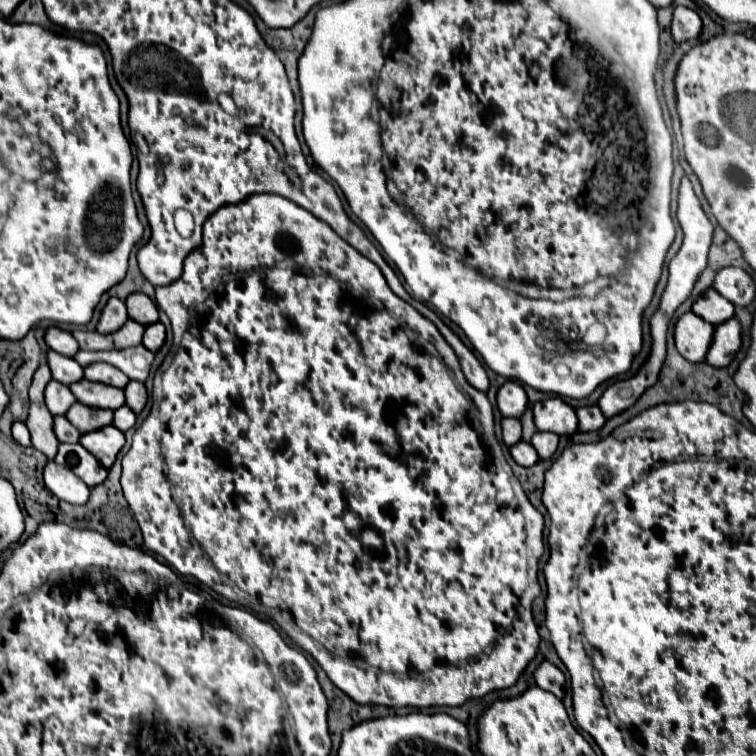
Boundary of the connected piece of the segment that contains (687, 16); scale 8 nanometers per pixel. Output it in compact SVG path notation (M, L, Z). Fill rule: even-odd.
M675 6L671 32L673 32L675 42L697 38L701 34L701 18L699 18L699 14L695 10L691 10L691 8Z

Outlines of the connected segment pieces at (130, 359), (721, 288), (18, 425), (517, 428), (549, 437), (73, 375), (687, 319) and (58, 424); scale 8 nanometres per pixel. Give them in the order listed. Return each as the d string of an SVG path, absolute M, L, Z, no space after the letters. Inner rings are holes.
M135 346L135 348L125 348L125 350L109 350L109 352L87 352L79 350L73 356L83 368L95 362L107 362L125 372L131 380L145 382L149 376L149 368L153 364L153 352L145 350L145 346ZM143 358L143 362L141 362Z
M723 268L717 272L713 280L713 288L723 294L723 298L731 300L735 306L747 306L755 298L755 282L741 268Z
M15 422L13 424L13 438L21 444L21 446L31 446L31 440L29 440L29 430L23 422Z
M503 418L501 428L503 428L505 446L513 446L521 440L521 422L519 422L519 418Z
M535 432L531 444L537 450L539 458L541 460L547 460L547 458L551 458L555 454L557 444L559 444L559 436L557 434L551 434L551 432Z
M53 350L47 352L47 362L49 362L49 368L51 368L51 374L53 374L53 380L61 382L61 384L75 384L83 378L83 368L73 360L73 358L67 358L63 354L57 354Z
M693 312L683 314L675 324L675 344L681 356L689 362L703 362L713 338L713 326L703 322Z
M55 416L55 436L59 442L79 442L81 434L77 428L73 428L71 422L67 422L65 416Z

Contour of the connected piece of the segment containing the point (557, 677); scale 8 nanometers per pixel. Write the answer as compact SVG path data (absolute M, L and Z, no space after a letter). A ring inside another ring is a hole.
M543 660L539 664L539 668L533 672L533 676L535 676L535 682L537 682L539 688L555 694L557 698L563 698L563 694L565 694L565 676L557 666Z

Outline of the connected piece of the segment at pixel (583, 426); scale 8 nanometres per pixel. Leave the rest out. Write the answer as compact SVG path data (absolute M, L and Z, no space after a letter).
M587 406L587 408L577 408L577 418L579 418L579 432L595 432L605 424L605 418L597 406Z

